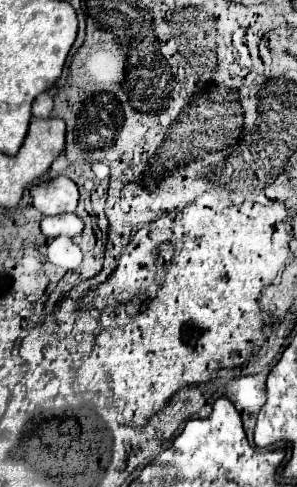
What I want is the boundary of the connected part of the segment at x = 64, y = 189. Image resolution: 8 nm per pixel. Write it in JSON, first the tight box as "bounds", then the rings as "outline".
{"bounds":[30,175,78,215],"outline":[[[60,175],[30,187],[30,197],[32,197],[32,205],[42,215],[62,215],[76,209],[78,187],[72,179]]]}

